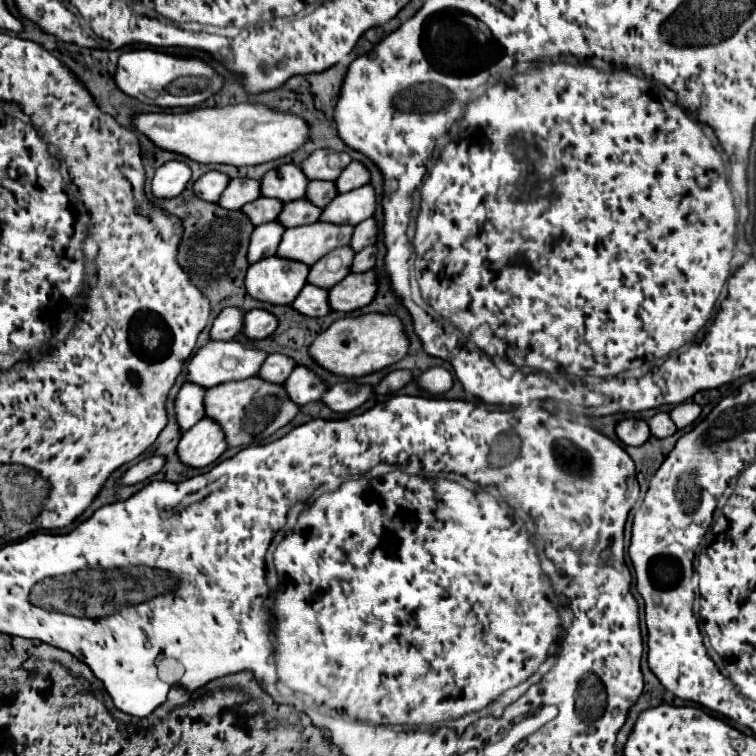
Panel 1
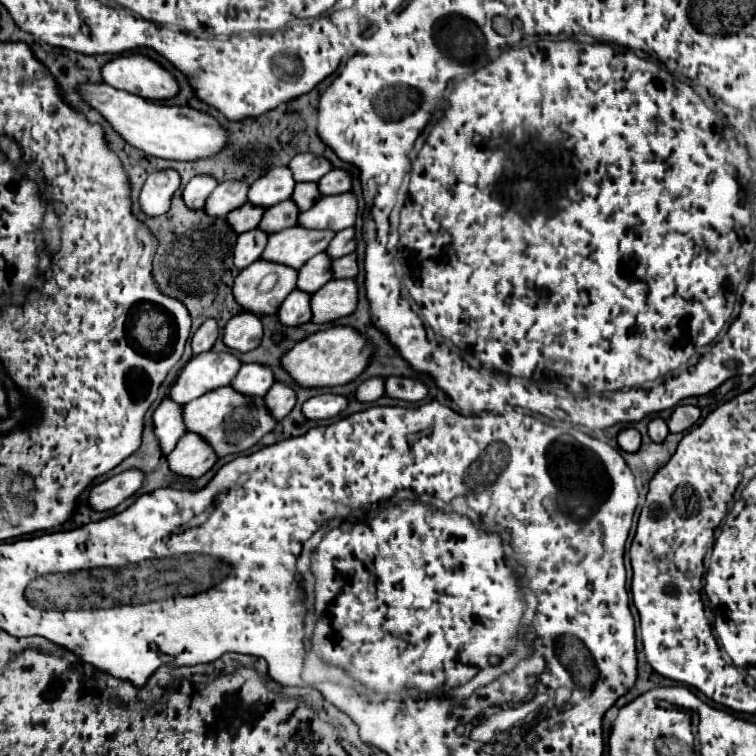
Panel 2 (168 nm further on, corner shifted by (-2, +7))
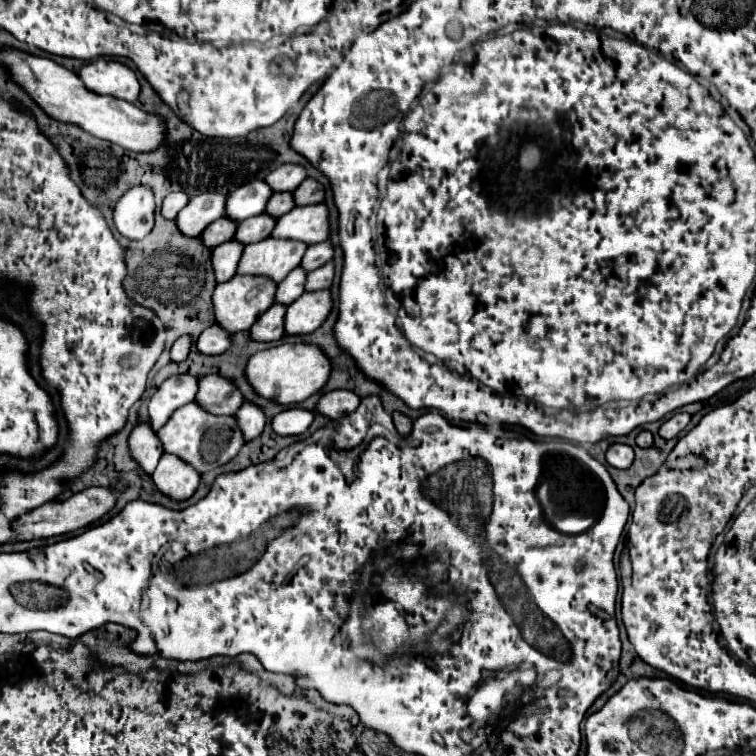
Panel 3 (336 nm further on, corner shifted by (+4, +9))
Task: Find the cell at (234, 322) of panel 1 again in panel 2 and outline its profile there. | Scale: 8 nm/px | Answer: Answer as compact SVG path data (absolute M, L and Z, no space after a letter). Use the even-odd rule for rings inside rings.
M206 319L202 323L202 327L194 333L194 339L192 339L192 351L194 351L194 355L212 349L218 337L220 337L218 319Z

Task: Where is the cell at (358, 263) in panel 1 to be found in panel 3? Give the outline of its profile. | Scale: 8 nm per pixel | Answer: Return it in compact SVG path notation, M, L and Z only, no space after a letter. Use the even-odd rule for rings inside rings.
M326 263L320 269L308 273L306 283L304 283L304 291L322 291L322 289L328 289L332 285L332 279L334 279L334 265Z

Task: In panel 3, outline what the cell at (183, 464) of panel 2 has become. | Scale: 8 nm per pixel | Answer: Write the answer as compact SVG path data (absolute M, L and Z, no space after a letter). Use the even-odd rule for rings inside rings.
M162 455L156 471L152 473L152 481L160 493L164 493L172 501L186 501L194 495L200 475L180 461L174 455Z

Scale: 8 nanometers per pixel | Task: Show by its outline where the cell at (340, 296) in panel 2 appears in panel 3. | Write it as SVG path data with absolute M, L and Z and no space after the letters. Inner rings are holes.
M330 291L304 293L286 307L284 331L286 335L306 335L318 329L332 309Z

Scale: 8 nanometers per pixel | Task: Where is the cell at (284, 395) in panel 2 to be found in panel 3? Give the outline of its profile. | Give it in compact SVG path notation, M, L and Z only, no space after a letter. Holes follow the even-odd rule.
M244 403L238 411L236 411L236 421L240 421L240 431L244 433L244 443L256 439L264 425L266 425L266 417L262 413L262 409L258 409L256 405L252 403Z

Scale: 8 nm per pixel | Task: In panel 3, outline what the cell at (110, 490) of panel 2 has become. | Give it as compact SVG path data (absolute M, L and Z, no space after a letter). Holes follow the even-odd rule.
M88 487L76 495L72 495L66 501L52 501L52 503L44 503L24 515L20 515L18 519L14 519L10 523L10 529L14 531L14 539L16 543L22 541L34 541L34 539L48 539L48 537L58 537L64 533L72 533L76 529L82 529L86 525L90 525L92 521L100 519L104 513L108 513L112 509L112 505L116 503L116 495L110 489L104 487Z

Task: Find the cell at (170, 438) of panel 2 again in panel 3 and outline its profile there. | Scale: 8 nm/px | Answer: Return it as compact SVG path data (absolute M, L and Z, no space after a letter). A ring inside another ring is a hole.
M148 423L134 427L134 431L128 437L128 449L134 461L140 465L140 469L152 475L158 465L158 459L162 457L162 445Z

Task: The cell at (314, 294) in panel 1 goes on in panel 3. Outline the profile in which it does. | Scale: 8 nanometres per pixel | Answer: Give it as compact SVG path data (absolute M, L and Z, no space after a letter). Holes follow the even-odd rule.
M272 305L266 313L258 317L258 321L250 327L250 339L256 343L278 341L284 335L284 305Z

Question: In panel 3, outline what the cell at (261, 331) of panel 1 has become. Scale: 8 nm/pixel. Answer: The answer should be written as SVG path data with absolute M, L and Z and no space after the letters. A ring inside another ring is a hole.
M212 325L196 339L196 349L204 355L218 355L230 347L230 333L224 333L218 325Z

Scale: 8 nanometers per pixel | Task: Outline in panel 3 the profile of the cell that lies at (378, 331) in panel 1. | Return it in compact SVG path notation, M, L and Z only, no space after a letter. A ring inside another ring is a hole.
M284 343L284 345L272 347L272 349L254 353L248 359L244 373L258 397L272 399L280 405L294 405L294 403L308 399L310 395L318 393L324 387L324 383L328 381L328 375L330 375L330 363L328 363L328 357L324 357L320 347L316 347L316 345Z

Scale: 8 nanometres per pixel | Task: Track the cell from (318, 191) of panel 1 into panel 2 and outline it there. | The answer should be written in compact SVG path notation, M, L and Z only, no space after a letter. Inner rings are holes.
M298 183L298 187L292 193L292 199L294 199L294 203L298 205L300 211L314 207L314 203L320 197L322 197L322 193L318 191L318 183Z

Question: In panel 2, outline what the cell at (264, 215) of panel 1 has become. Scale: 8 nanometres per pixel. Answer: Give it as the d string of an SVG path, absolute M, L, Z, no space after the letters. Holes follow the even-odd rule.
M244 203L242 207L230 211L226 215L226 219L234 227L236 233L244 233L244 231L250 231L250 229L256 229L262 215L264 215L262 207L250 207L250 203Z

